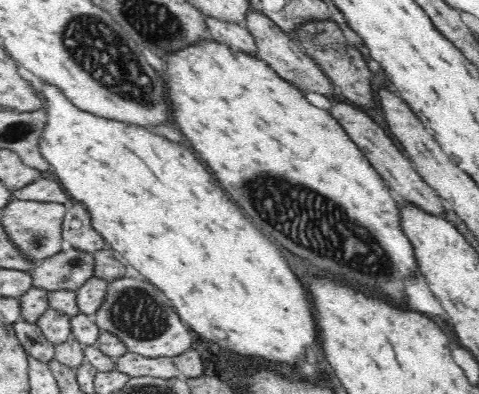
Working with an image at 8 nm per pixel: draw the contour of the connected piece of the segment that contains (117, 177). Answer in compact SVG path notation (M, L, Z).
M41 84L41 90L37 91L31 86L31 92L35 93L35 96L39 96L40 100L43 100L43 109L47 115L47 121L44 123L45 128L40 131L39 142L37 142L39 152L45 158L44 161L49 162L55 168L55 176L61 180L64 192L67 193L67 196L73 196L73 198L77 198L77 202L83 202L87 206L93 228L104 238L108 247L119 252L131 267L137 269L145 276L146 280L155 284L161 292L164 292L182 320L185 320L203 338L207 338L207 340L211 340L211 342L215 342L215 344L219 344L227 350L237 350L235 354L239 354L243 358L271 360L275 364L291 364L291 366L295 366L299 362L299 358L305 358L305 346L311 346L315 342L315 322L311 322L311 304L307 304L307 294L303 294L301 282L291 272L289 264L285 262L281 252L275 248L275 244L271 240L267 240L245 218L245 214L239 210L239 206L235 206L227 198L227 194L221 190L221 186L213 180L213 176L207 172L207 168L195 158L195 154L187 146L179 144L179 142L171 142L171 140L151 132L149 128L101 118L101 116L95 116L91 112L79 110L53 84Z

